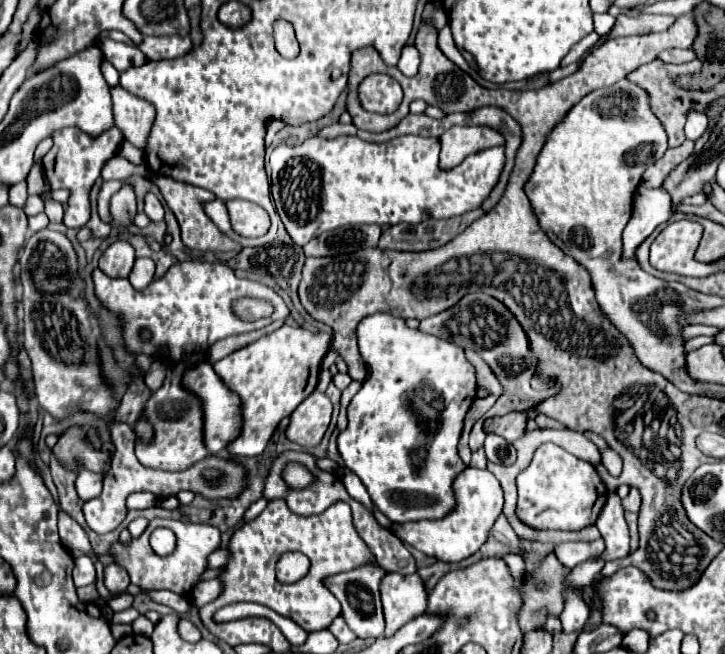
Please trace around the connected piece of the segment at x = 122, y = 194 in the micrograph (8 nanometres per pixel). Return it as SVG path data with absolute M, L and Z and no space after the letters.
M123 185L123 187L111 197L113 227L129 227L135 215L137 215L135 193L133 193L133 189L131 189L129 185Z

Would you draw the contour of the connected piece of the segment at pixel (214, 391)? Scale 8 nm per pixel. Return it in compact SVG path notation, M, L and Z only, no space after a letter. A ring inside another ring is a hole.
M203 359L201 363L193 365L189 373L185 373L185 389L193 391L197 399L201 399L201 411L203 411L203 423L205 423L205 449L211 454L218 454L223 447L237 437L237 431L241 429L241 401L237 395L231 395L227 387L223 385L221 377L213 371L211 363ZM187 375L191 375L187 379Z

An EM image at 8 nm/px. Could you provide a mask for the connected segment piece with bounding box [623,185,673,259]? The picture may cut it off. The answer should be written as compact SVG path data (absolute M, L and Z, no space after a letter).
M639 185L633 215L623 231L623 259L635 259L637 247L641 247L653 229L671 215L671 197L665 189L647 189Z

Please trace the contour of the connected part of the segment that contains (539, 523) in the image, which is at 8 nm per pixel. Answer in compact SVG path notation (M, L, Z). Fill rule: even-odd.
M543 443L535 451L531 465L517 475L517 489L517 515L523 523L535 529L577 531L589 527L597 521L597 515L607 499L607 489L595 467L553 443Z

